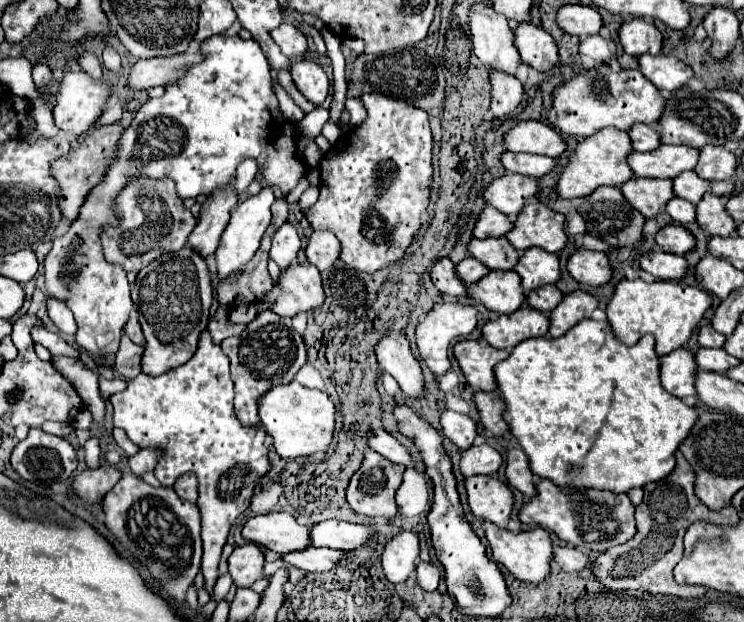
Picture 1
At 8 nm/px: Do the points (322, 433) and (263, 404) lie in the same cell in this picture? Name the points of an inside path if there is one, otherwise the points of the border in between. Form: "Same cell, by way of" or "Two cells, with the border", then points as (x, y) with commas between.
Same cell, by way of (292, 423)

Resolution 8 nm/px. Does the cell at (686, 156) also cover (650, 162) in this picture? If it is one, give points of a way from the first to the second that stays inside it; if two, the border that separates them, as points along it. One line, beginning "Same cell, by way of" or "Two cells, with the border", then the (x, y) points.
Same cell, by way of (669, 154)

